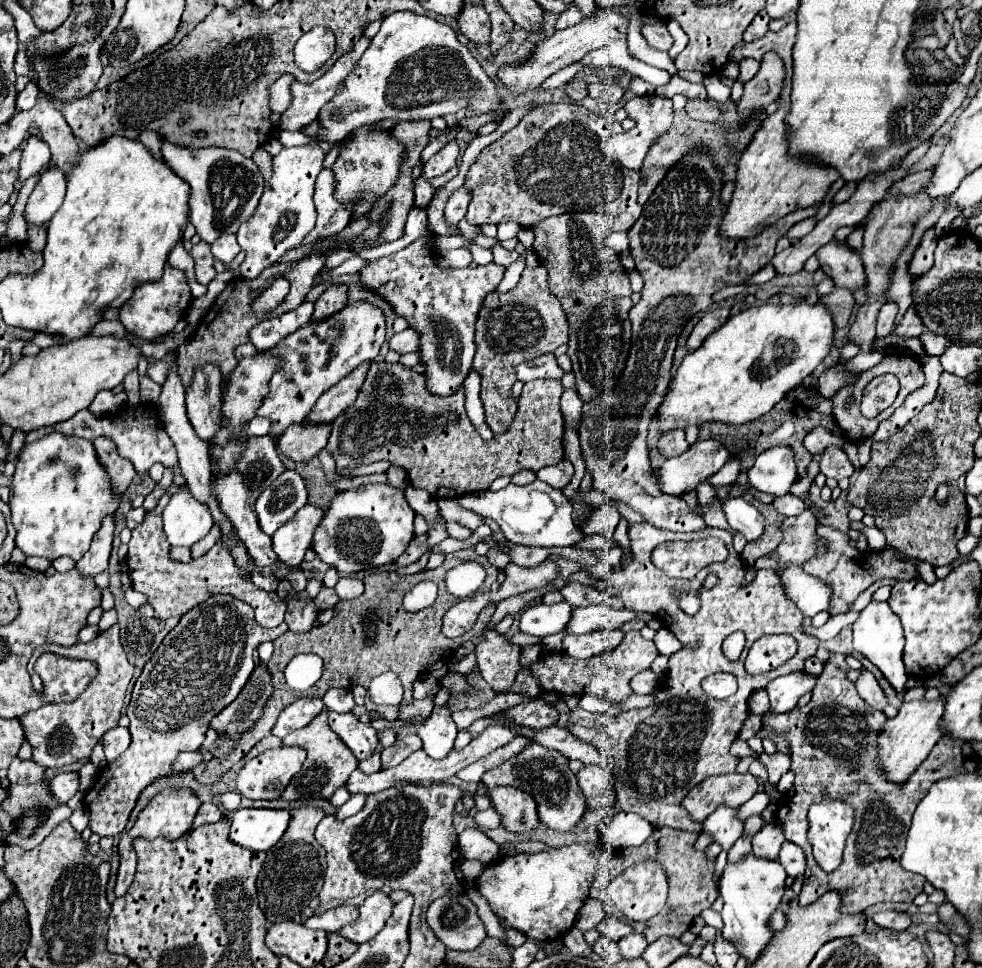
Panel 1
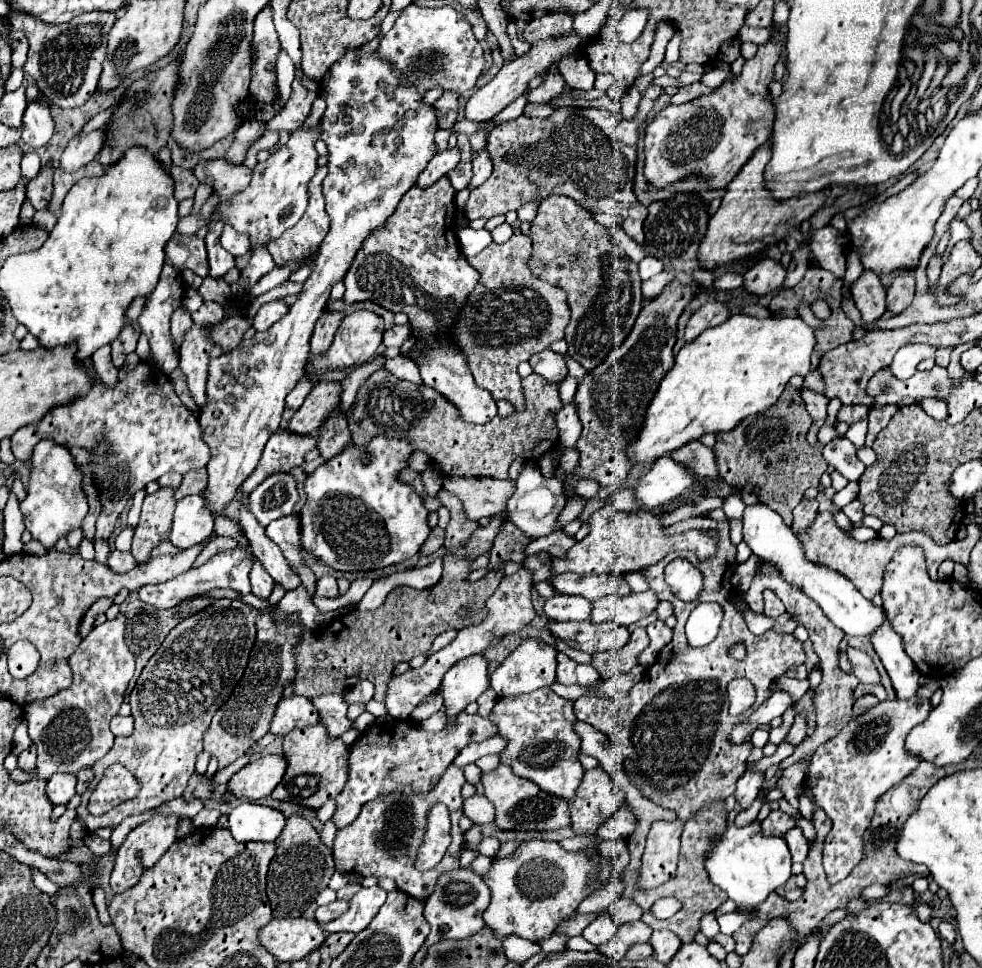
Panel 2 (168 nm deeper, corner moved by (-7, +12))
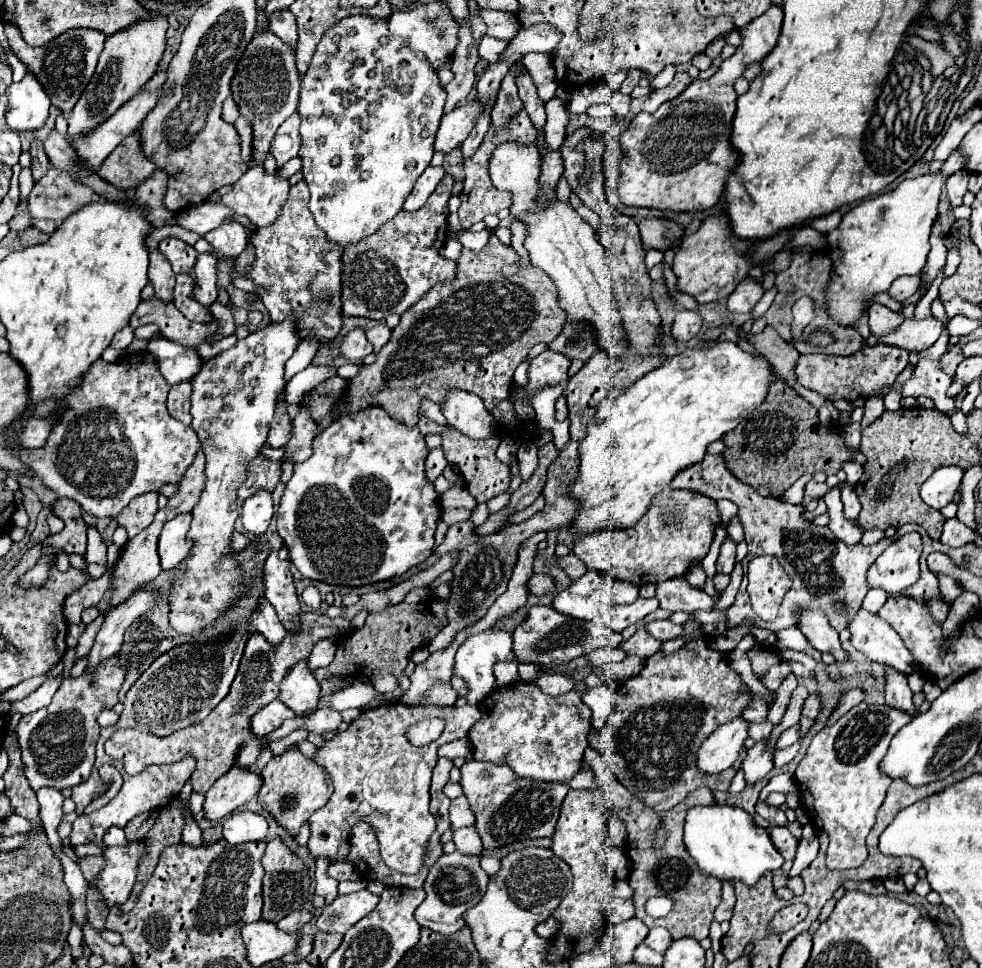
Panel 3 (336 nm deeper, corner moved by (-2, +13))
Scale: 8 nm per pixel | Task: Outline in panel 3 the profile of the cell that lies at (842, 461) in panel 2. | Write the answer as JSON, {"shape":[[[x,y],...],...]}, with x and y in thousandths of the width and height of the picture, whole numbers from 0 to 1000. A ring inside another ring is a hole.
{"shape":[[[864,476],[864,478],[859,478],[859,487],[864,491],[864,499],[872,501],[876,497],[878,489],[880,489],[880,482],[876,478],[872,478],[872,476]]]}

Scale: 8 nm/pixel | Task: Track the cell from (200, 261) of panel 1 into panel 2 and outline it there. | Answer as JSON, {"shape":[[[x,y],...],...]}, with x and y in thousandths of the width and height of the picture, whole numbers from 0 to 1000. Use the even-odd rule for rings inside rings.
{"shape":[[[178,242],[168,256],[168,271],[176,273],[178,277],[195,277],[199,283],[209,287],[213,283],[213,271],[211,271],[211,258],[209,250],[201,244],[192,242]]]}

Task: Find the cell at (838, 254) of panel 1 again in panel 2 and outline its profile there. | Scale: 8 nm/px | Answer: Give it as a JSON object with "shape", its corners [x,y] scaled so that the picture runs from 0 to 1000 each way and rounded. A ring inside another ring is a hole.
{"shape":[[[879,279],[869,291],[867,304],[881,333],[895,331],[895,326],[901,322],[901,298],[891,281]]]}

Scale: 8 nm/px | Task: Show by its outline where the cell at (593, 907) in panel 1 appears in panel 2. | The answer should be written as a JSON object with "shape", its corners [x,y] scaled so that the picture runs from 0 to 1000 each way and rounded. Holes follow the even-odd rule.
{"shape":[[[584,944],[577,952],[571,952],[571,959],[567,963],[573,963],[577,967],[590,967],[610,944]]]}

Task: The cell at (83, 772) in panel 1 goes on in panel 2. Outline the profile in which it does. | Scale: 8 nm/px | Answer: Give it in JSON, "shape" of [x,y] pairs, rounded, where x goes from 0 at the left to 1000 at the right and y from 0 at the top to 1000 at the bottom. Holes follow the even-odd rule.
{"shape":[[[82,793],[80,798],[78,798],[78,820],[85,820],[87,816],[89,816],[89,812],[93,810],[93,806],[95,806],[95,795],[93,793]]]}

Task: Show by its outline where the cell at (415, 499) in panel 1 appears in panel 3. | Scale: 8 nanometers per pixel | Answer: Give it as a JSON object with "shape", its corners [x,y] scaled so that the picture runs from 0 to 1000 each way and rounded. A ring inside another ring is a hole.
{"shape":[[[303,425],[297,435],[297,451],[289,460],[289,472],[285,476],[308,478],[314,470],[318,470],[318,454],[322,451],[322,439],[312,425]]]}

